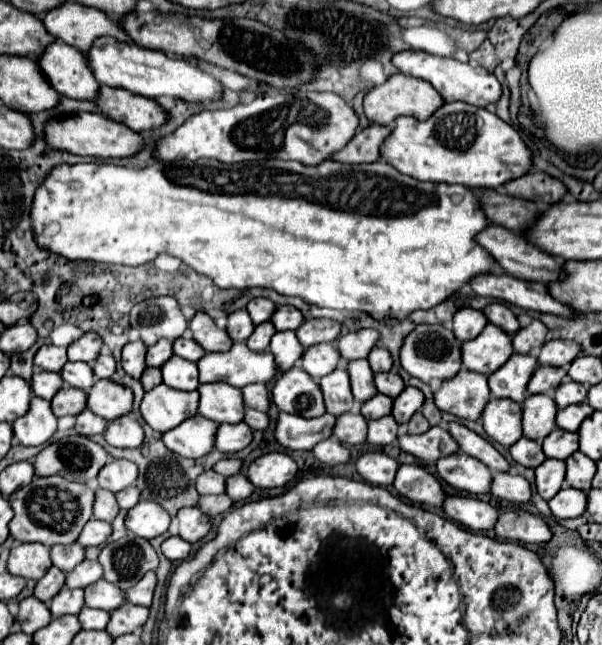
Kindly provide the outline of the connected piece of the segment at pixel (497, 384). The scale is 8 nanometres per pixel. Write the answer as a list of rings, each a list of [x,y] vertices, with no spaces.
[[[513,353],[503,367],[499,367],[491,377],[487,377],[489,389],[493,397],[509,397],[521,403],[527,395],[525,387],[531,373],[537,367],[537,359],[531,355],[517,355]]]

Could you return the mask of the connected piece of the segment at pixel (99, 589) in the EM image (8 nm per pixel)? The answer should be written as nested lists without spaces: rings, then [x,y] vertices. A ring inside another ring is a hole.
[[[99,579],[99,581],[95,581],[95,585],[89,585],[85,589],[85,605],[87,607],[103,609],[103,611],[111,613],[123,603],[125,603],[125,593],[105,579]]]

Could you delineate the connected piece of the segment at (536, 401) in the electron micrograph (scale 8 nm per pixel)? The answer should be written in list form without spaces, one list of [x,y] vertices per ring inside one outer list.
[[[531,395],[523,401],[523,435],[533,441],[543,441],[555,425],[555,401],[551,395]]]

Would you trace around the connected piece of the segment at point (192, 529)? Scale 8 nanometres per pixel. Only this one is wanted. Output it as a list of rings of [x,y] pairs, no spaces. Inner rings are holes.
[[[183,507],[183,509],[179,509],[177,521],[179,521],[179,535],[181,535],[181,539],[185,539],[189,543],[199,541],[211,529],[211,517],[203,515],[195,507]]]

